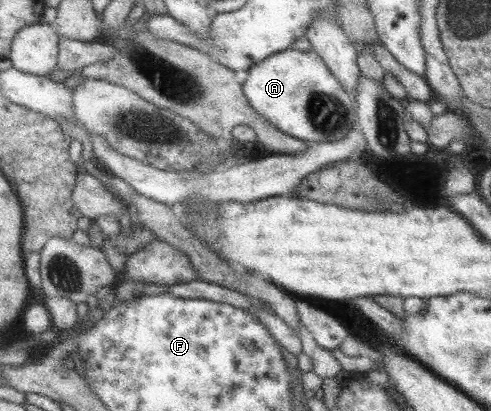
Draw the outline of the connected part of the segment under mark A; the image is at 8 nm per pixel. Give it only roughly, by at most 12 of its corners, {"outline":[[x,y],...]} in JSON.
{"outline":[[313,50],[247,70],[248,103],[278,131],[340,141],[352,95]]}

